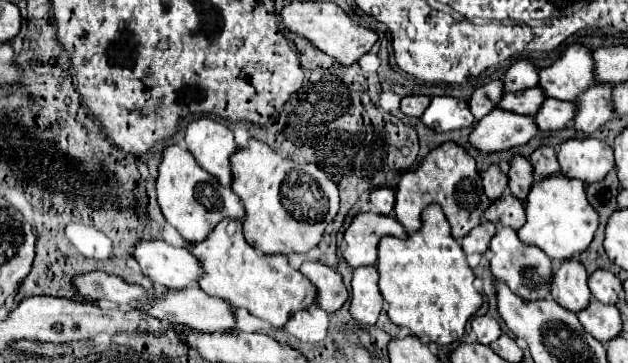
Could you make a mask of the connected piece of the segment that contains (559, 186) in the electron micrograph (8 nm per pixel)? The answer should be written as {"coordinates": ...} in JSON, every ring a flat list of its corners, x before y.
{"coordinates":[[553,175,553,179,535,181,535,185,527,197,527,223,521,227,521,233,517,233,517,235,525,245,539,247,543,253,549,255,549,259,567,261,567,259,577,257,579,253,583,253,589,247,597,227,599,227,599,215,587,201,585,185,579,179,565,179,563,175]]}

